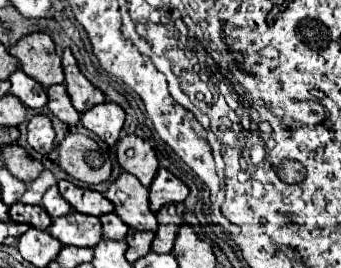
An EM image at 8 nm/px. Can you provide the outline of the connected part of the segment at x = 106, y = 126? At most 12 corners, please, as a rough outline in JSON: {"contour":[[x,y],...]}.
{"contour":[[111,101],[81,115],[85,129],[115,145],[125,111]]}

